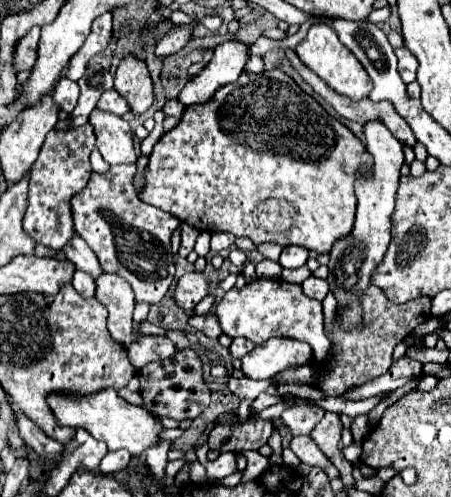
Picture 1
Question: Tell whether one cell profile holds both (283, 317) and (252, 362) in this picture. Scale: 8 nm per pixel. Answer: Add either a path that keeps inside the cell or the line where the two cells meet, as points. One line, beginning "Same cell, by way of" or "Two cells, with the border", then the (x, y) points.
Two cells, with the border (256, 346), (264, 343), (267, 339), (275, 337), (298, 339), (300, 342), (308, 343), (308, 346), (311, 346), (313, 357)

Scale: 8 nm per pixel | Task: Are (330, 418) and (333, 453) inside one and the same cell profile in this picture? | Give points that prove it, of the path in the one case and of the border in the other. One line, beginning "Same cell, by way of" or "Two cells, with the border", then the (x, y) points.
Same cell, by way of (335, 427)

